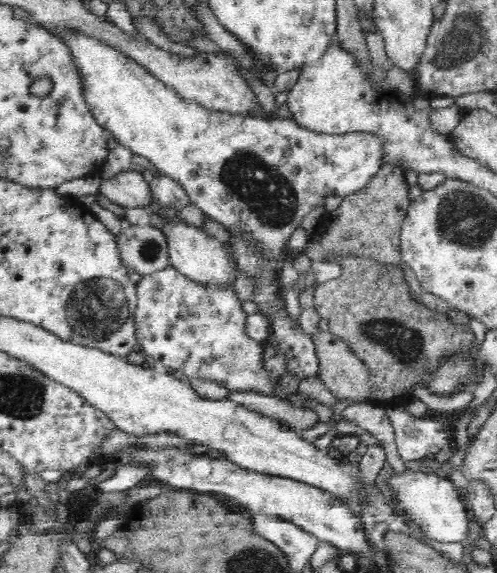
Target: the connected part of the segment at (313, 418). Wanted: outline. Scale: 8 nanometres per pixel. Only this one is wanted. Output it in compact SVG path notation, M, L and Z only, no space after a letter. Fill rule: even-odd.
M234 389L229 391L227 397L244 404L246 408L270 414L284 427L297 432L312 429L314 425L320 422L320 416L316 411L302 406L294 406L289 399L282 400L275 396L262 395L256 392L235 391Z

